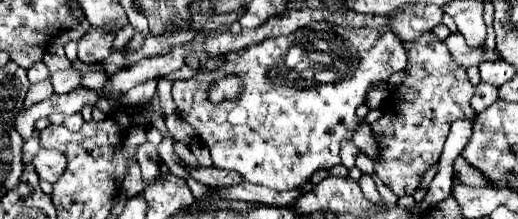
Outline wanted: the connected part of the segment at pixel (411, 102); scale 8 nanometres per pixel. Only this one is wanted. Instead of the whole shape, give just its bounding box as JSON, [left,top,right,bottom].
[372,32,476,194]

